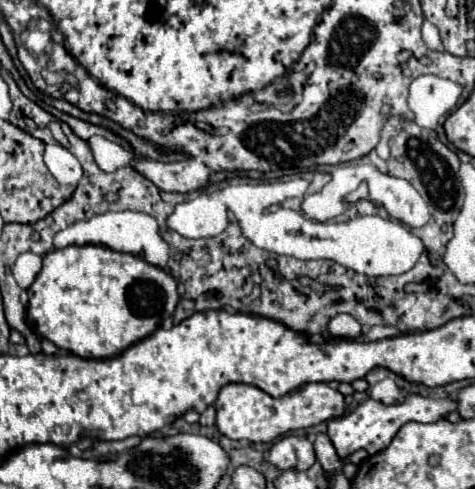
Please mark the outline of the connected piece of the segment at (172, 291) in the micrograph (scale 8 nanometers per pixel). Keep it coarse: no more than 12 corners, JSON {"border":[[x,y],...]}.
{"border":[[106,246],[50,250],[38,336],[118,356],[174,314],[166,270]]}

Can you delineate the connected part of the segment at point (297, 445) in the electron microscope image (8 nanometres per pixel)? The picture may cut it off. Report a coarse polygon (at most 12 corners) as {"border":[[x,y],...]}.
{"border":[[280,438],[266,454],[278,470],[314,464],[312,442]]}

